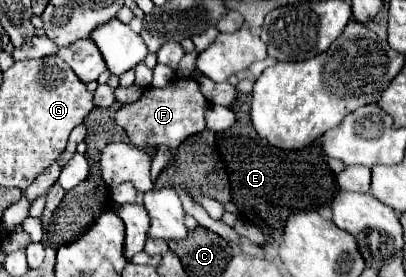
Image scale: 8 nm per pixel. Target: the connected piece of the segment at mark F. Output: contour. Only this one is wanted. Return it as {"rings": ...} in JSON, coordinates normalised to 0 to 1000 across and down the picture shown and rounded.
{"rings":[[[436,282],[406,318],[372,318],[372,310],[357,318],[337,368],[298,383],[283,404],[283,448],[313,477],[318,520],[342,542],[387,534],[387,527],[416,527],[431,542],[461,491],[485,484],[505,462],[510,390],[515,368],[495,339],[485,289]]]}

